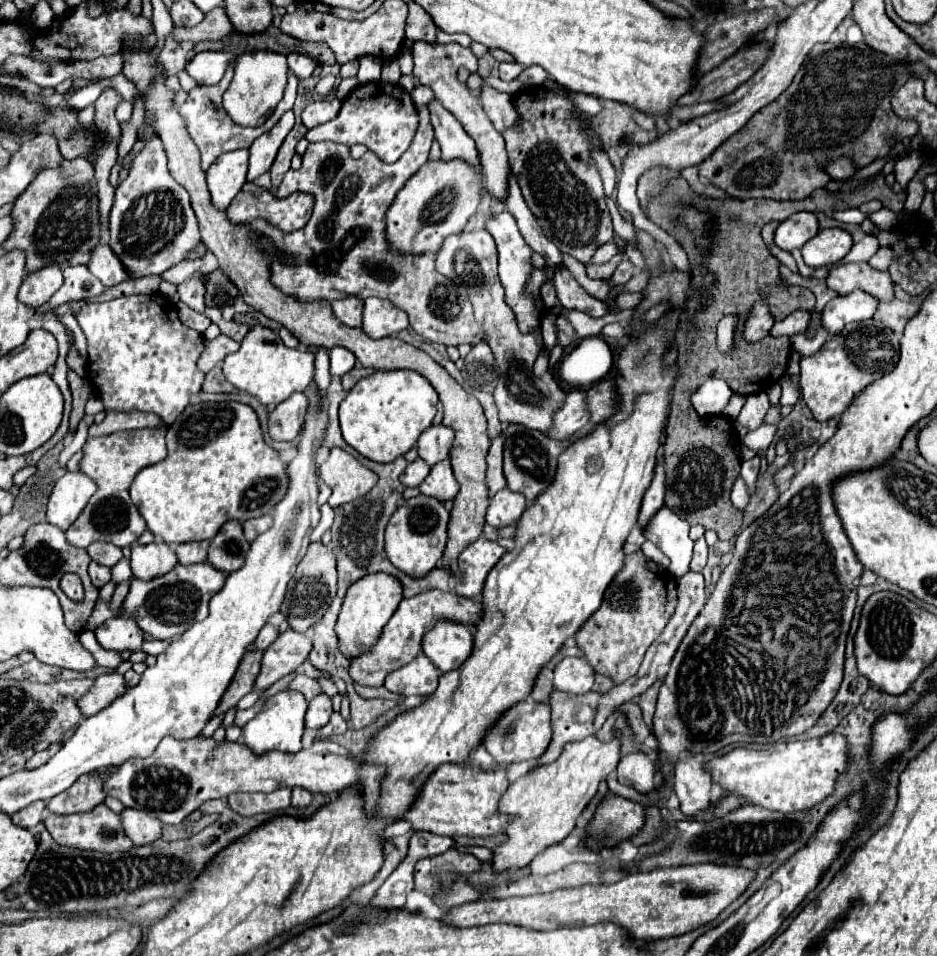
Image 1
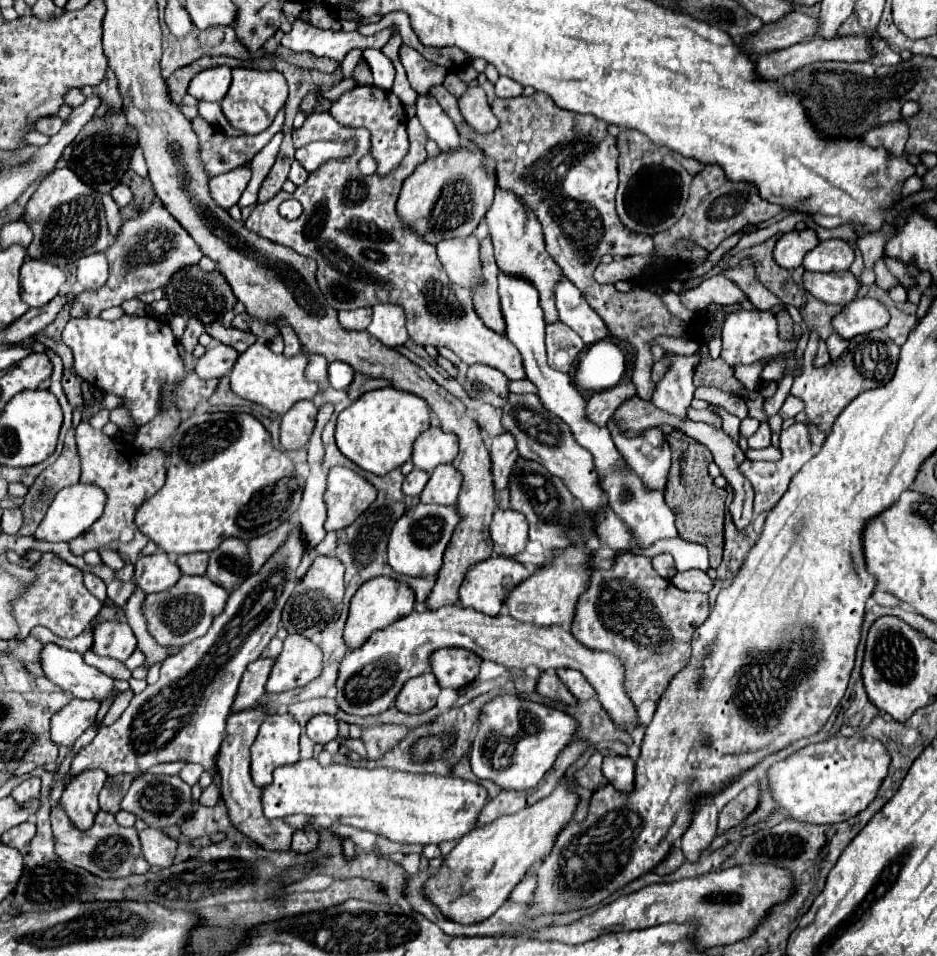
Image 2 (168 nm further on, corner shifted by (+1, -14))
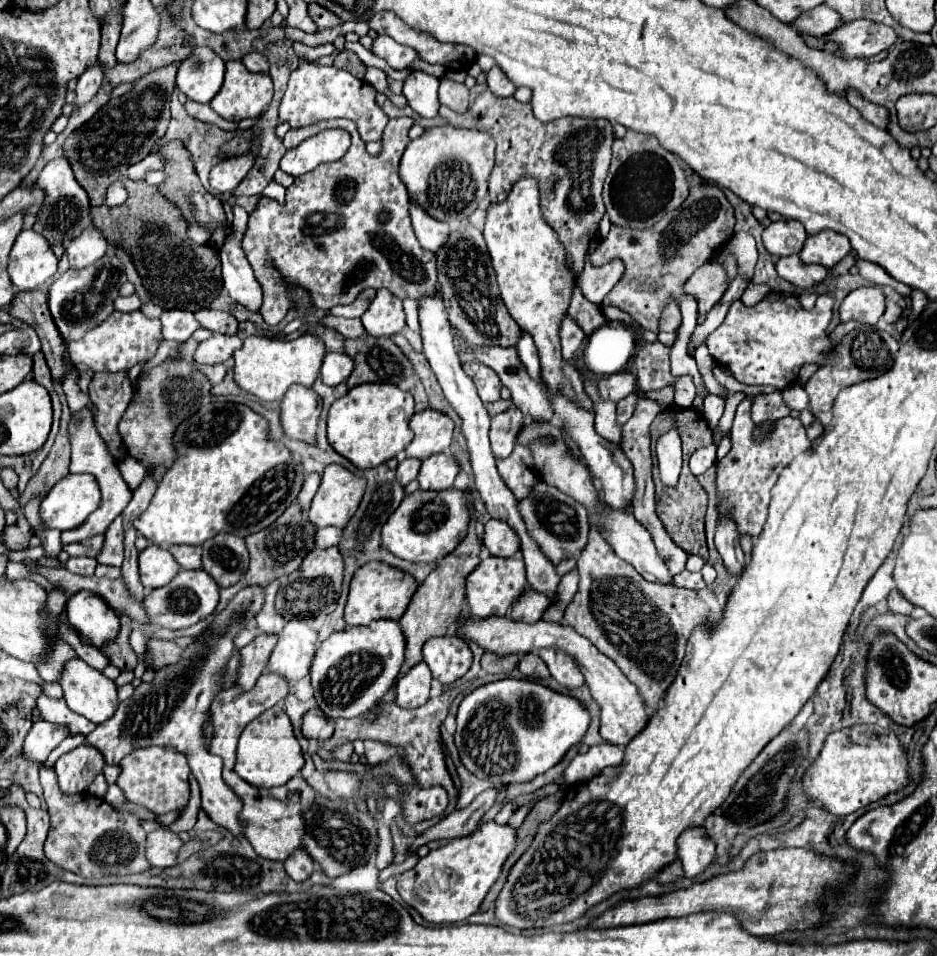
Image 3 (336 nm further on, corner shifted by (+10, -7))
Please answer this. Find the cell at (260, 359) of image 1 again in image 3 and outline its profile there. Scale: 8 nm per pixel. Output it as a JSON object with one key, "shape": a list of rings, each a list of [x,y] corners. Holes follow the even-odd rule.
{"shape":[[[254,335],[244,339],[244,345],[234,353],[234,381],[244,391],[260,397],[262,401],[276,401],[282,399],[288,387],[294,383],[312,387],[320,373],[324,355],[326,347],[318,335],[300,335],[292,341]]]}

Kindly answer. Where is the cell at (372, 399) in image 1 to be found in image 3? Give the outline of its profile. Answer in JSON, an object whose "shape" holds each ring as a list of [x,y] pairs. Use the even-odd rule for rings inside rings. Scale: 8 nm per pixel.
{"shape":[[[364,383],[332,403],[328,413],[328,441],[334,451],[352,461],[354,467],[376,467],[410,445],[414,433],[410,431],[408,421],[412,415],[414,399],[410,391],[402,391],[390,383]]]}

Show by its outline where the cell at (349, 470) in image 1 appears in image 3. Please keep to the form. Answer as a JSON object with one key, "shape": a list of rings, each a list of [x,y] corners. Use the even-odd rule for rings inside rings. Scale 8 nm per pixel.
{"shape":[[[328,465],[322,473],[322,483],[312,499],[308,517],[316,527],[348,525],[356,513],[366,489],[364,477],[356,477],[342,465]]]}

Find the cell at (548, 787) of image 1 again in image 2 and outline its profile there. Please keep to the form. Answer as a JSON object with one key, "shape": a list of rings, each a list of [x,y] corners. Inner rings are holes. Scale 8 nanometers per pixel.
{"shape":[[[563,776],[557,788],[537,804],[473,828],[473,832],[465,834],[445,856],[439,874],[425,882],[427,898],[455,922],[471,924],[489,918],[509,898],[509,892],[523,880],[525,872],[549,856],[557,834],[573,820],[577,804],[577,778],[567,780],[567,776]]]}

